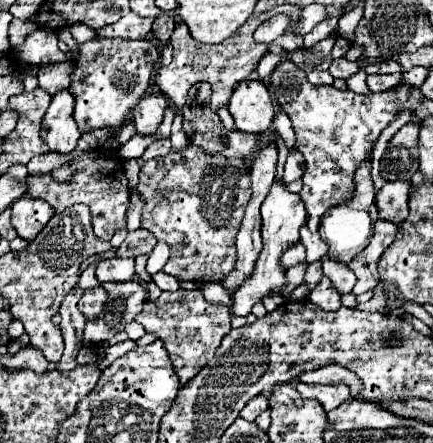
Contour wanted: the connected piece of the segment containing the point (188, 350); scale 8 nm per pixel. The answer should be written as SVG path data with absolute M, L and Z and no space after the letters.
M200 288L162 292L156 300L146 300L144 310L136 316L136 322L140 322L146 332L156 334L156 338L164 342L180 384L190 382L200 372L200 368L212 360L220 340L230 332L228 308L206 302Z

